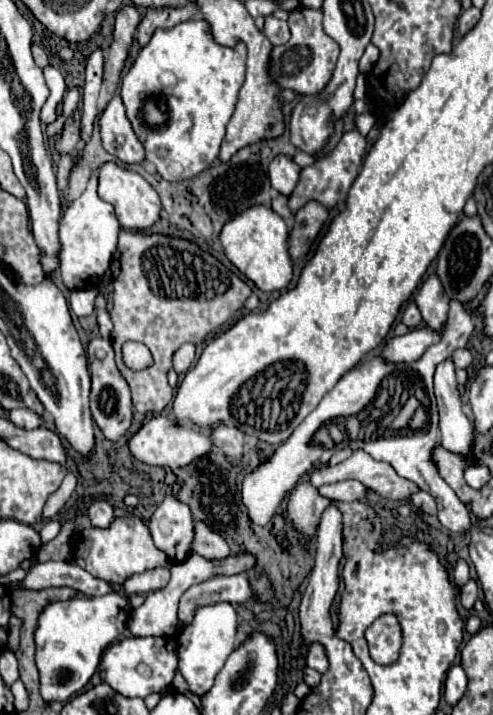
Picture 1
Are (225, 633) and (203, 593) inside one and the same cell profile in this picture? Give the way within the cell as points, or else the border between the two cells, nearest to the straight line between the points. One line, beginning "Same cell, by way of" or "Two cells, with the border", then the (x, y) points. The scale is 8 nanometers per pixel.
Two cells, with the border (176, 638), (180, 637), (184, 626), (191, 625), (192, 618), (195, 618), (196, 610), (200, 606), (217, 605), (220, 602), (232, 604)

